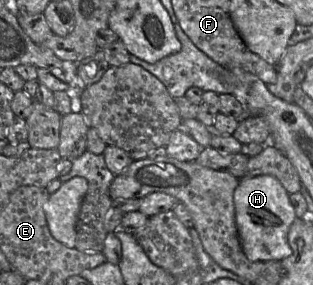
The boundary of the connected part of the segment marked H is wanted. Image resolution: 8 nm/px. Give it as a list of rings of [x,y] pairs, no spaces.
[[[271,175],[244,176],[233,196],[235,219],[242,249],[251,261],[281,261],[292,255],[288,232],[297,219],[289,193]]]

